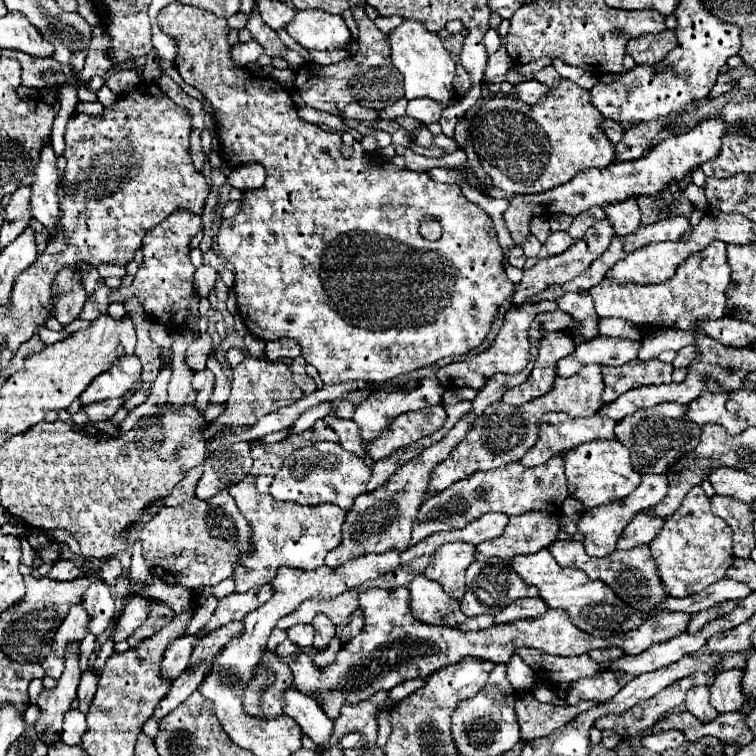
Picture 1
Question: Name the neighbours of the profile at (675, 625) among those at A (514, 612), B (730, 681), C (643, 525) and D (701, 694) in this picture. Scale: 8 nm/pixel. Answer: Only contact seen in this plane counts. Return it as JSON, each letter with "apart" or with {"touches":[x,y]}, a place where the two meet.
{"A":{"touches":[521,618]},"B":"apart","C":"apart","D":"apart"}

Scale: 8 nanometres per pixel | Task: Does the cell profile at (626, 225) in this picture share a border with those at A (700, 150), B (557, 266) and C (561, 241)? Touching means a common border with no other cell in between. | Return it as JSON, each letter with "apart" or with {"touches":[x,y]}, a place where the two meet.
{"A":{"touches":[618,201]},"B":{"touches":[610,225]},"C":"apart"}

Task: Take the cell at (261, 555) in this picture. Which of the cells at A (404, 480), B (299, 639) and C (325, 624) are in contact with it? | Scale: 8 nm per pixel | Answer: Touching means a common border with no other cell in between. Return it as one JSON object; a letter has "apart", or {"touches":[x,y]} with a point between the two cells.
{"A":{"touches":[340,539]},"B":"apart","C":"apart"}

